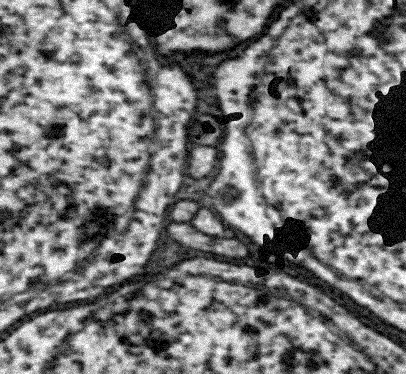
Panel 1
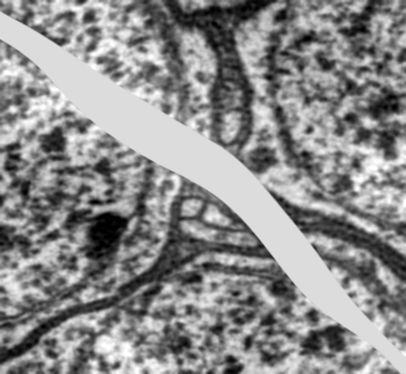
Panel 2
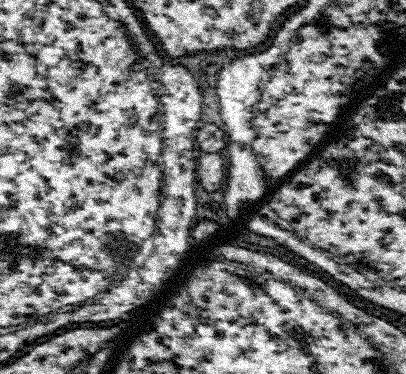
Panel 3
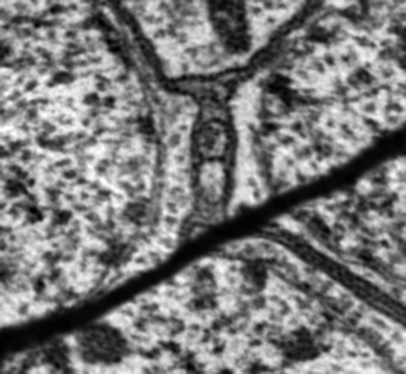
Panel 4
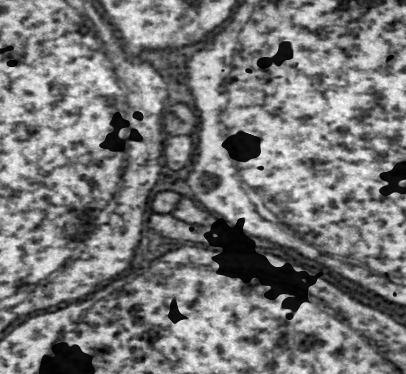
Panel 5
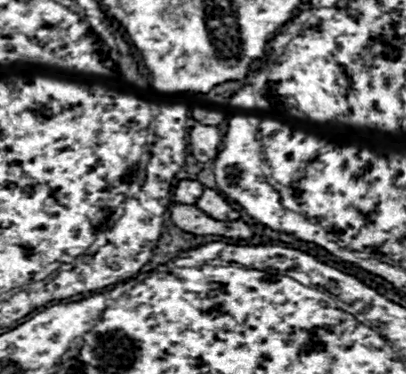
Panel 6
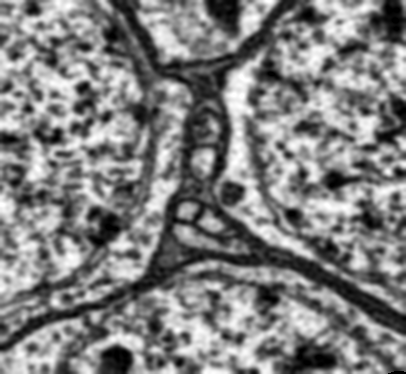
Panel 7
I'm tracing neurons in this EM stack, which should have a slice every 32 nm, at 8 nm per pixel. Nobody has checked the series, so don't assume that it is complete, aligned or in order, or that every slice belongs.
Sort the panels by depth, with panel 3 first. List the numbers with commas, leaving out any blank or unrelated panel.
3, 2, 1, 5, 7, 4, 6

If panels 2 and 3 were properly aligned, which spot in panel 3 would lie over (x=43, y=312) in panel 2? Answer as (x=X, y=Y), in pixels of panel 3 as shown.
(x=39, y=324)

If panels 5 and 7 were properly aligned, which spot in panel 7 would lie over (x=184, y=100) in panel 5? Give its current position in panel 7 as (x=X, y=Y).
(x=211, y=110)

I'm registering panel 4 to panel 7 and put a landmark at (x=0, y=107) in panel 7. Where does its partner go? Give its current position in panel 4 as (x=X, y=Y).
(x=4, y=115)

